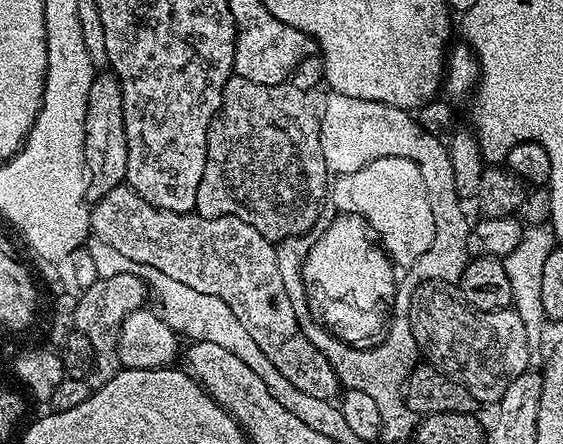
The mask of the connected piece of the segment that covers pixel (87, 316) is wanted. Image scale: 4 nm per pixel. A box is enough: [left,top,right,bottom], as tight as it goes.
[70,270,146,390]

